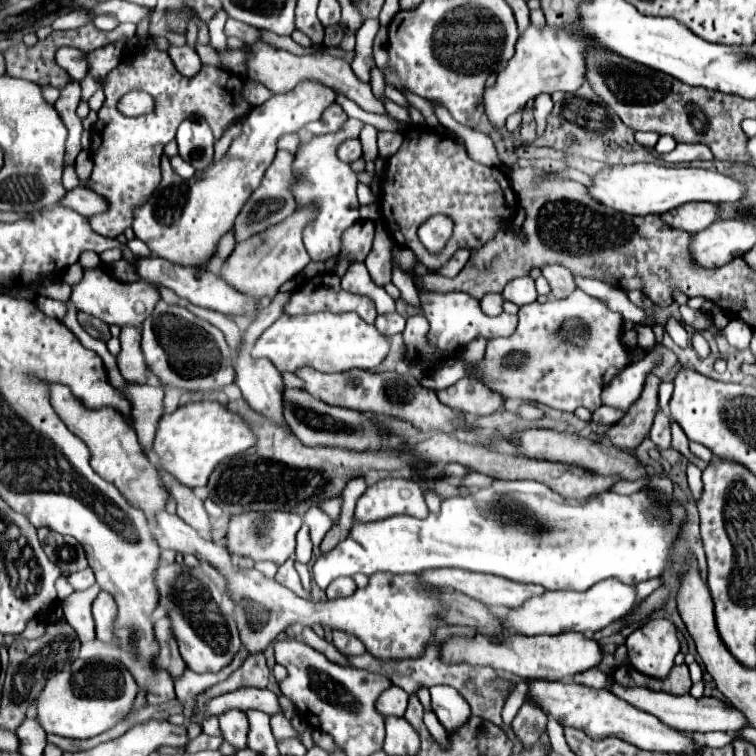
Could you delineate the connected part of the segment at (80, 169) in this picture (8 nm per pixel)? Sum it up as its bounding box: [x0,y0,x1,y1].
[75,150,93,180]

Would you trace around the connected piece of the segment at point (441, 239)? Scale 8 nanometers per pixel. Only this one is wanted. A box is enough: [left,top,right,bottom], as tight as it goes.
[419,214,453,254]

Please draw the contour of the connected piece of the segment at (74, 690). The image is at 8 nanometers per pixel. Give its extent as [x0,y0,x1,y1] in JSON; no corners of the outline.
[35,656,139,740]

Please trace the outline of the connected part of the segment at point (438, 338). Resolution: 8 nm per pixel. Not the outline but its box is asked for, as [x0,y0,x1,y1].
[417,290,517,354]

